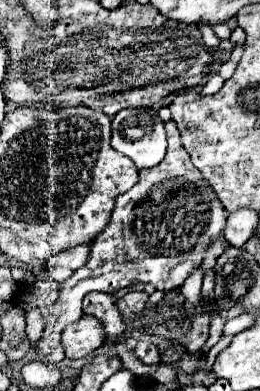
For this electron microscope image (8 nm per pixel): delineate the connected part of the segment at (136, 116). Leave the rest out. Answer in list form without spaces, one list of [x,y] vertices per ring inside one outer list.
[[[127,108],[127,110],[121,110],[121,114],[115,114],[111,146],[117,152],[129,156],[137,168],[157,166],[163,160],[165,148],[167,148],[165,126],[163,126],[163,120],[159,118],[157,110],[155,108]]]

